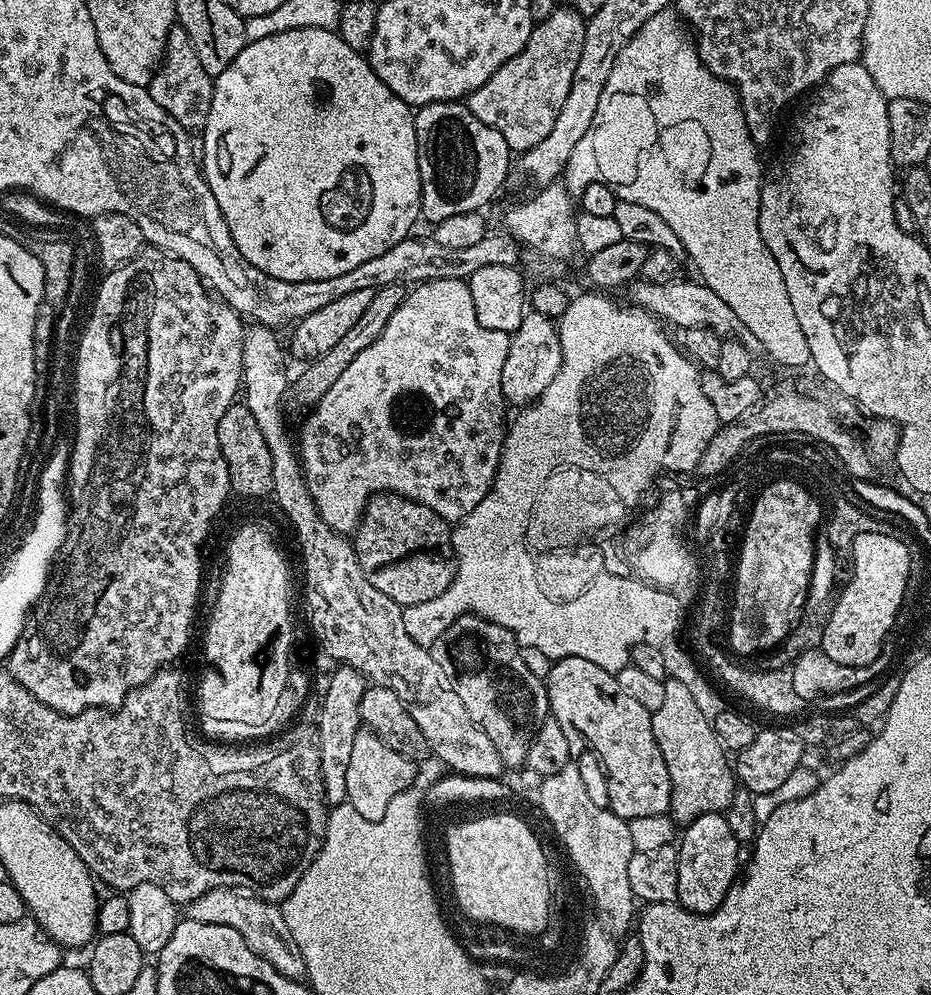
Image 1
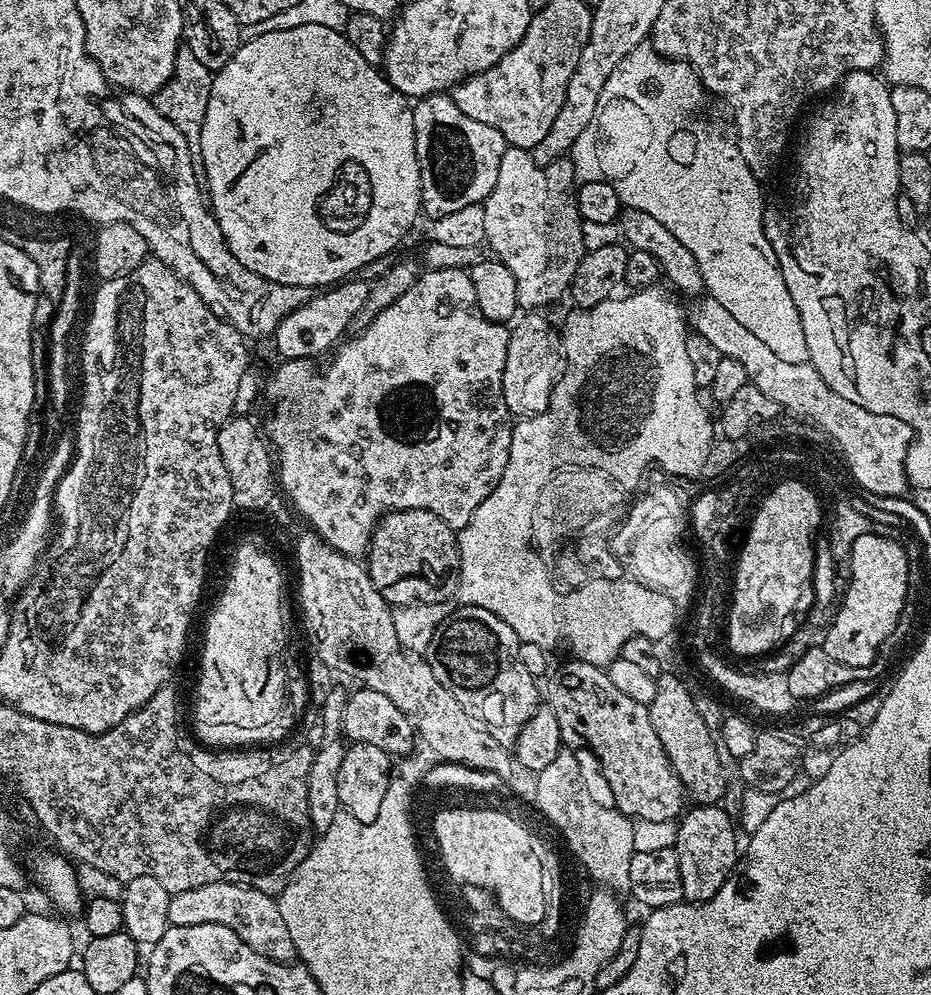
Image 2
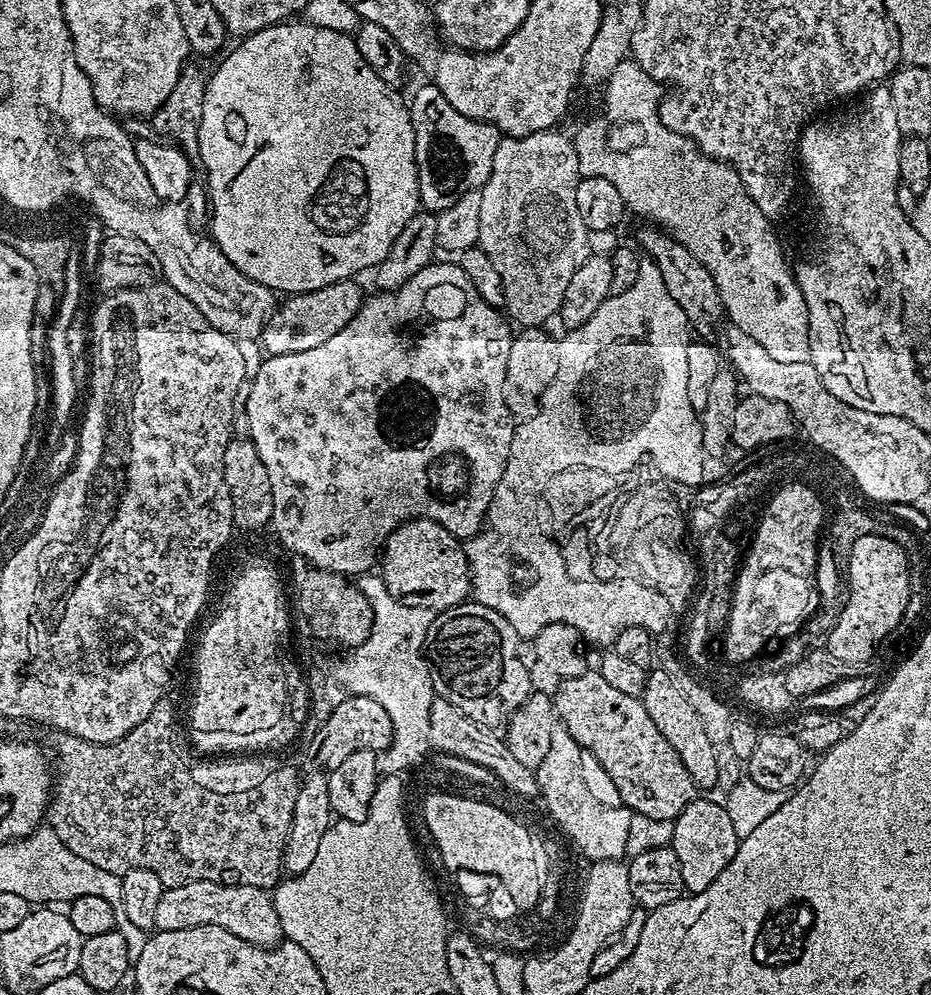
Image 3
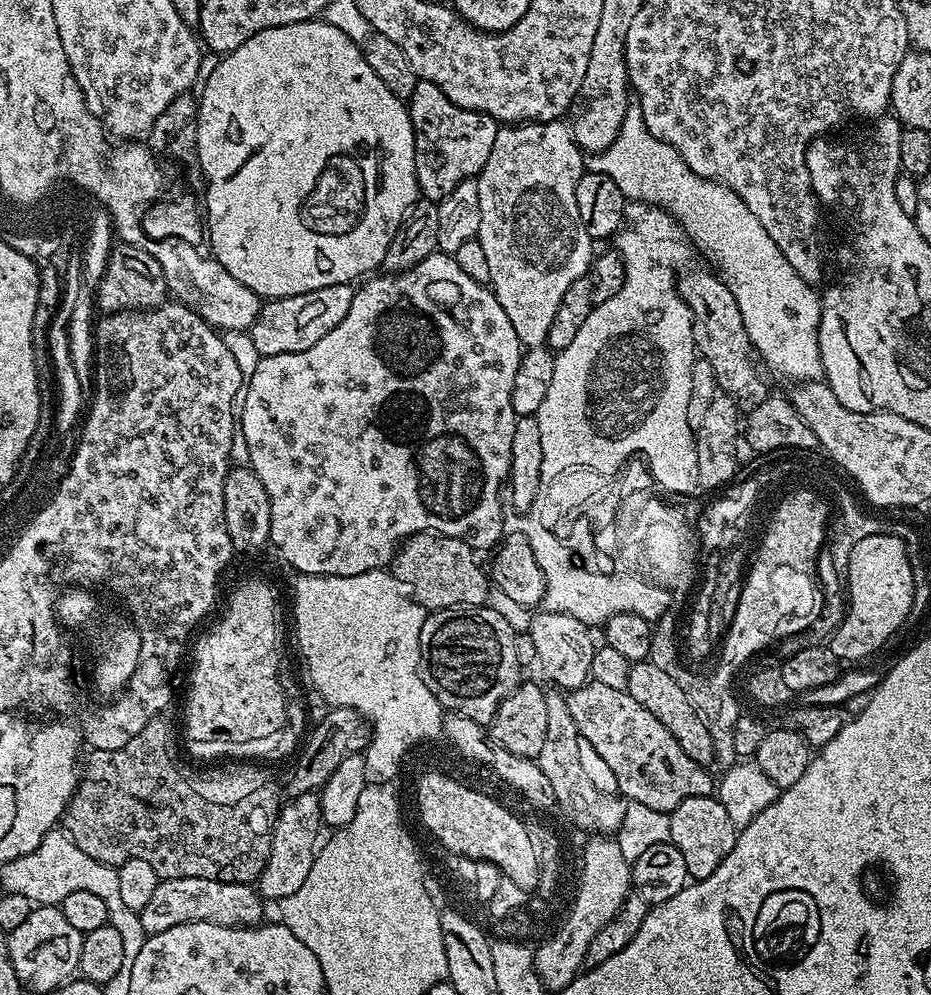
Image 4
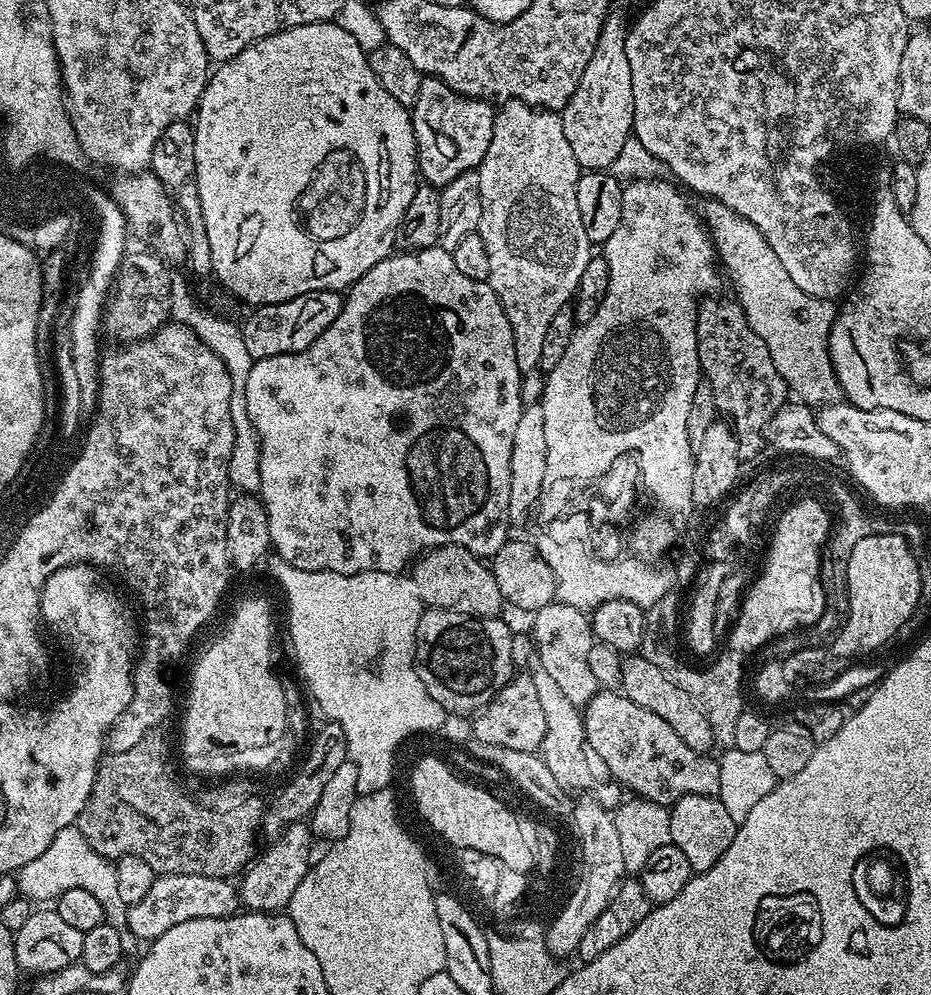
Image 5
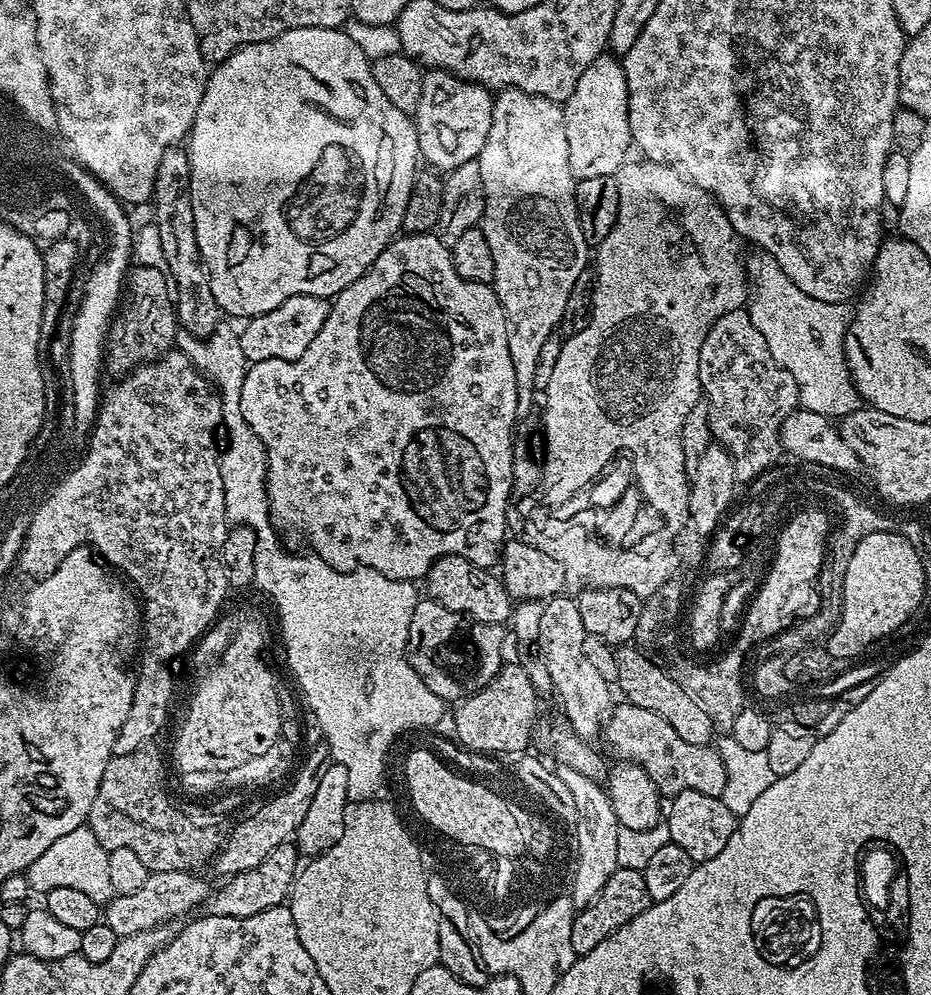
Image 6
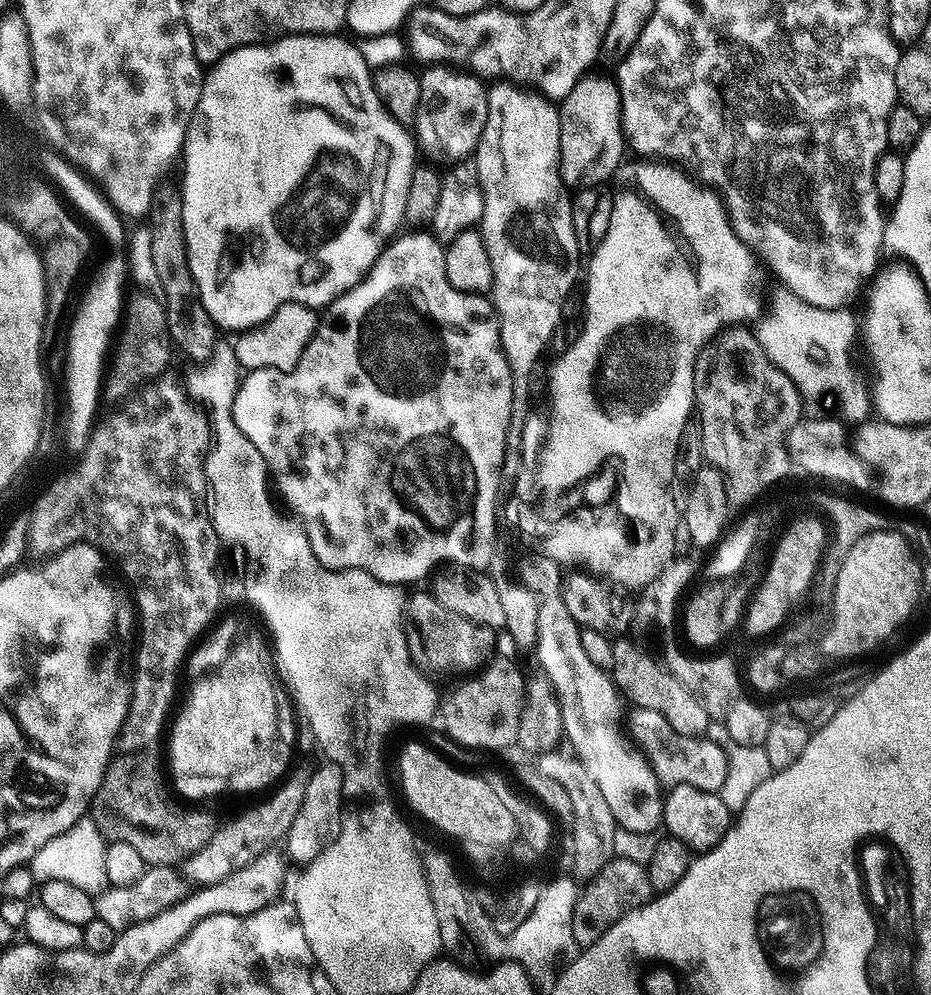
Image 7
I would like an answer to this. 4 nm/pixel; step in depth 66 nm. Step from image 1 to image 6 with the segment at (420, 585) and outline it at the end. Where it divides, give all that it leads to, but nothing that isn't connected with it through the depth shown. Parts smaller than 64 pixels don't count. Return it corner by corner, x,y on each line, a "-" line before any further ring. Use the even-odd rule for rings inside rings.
439,556
428,572
426,583
427,599
436,601
444,608
460,612
483,624
507,625
514,601
508,596
500,576
495,571
480,568
461,556

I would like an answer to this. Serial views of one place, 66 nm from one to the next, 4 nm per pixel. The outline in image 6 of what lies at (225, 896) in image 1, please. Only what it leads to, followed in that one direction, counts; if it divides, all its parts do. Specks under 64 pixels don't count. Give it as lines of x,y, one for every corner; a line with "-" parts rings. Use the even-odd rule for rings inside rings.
153,872
146,878
146,882
142,882
142,886
138,890
134,890
134,894
126,894
125,896
113,895
103,909
103,919
110,926
110,930
114,930
117,938
121,936
129,936
130,934
138,934
145,932
151,928
159,928
167,925
167,920
172,920
175,916
187,917
191,908
196,908
208,896
208,884
196,872

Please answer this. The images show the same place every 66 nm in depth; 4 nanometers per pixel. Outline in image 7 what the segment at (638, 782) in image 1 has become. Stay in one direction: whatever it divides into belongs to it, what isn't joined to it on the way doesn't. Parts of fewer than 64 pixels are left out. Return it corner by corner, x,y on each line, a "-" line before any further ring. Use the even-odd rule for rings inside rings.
633,707
632,713
627,713
628,732
634,743
640,747
643,759
654,770
657,781
665,784
665,789
671,790
682,786
698,786
698,790
719,793
726,779
727,758
722,747
699,736
678,734
662,714
654,714
654,710

